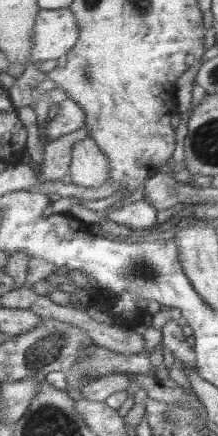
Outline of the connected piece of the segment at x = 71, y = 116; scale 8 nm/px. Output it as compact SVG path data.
M67 97L57 105L60 107L59 114L51 121L47 131L51 136L49 143L81 130L87 123L87 112L77 100Z

